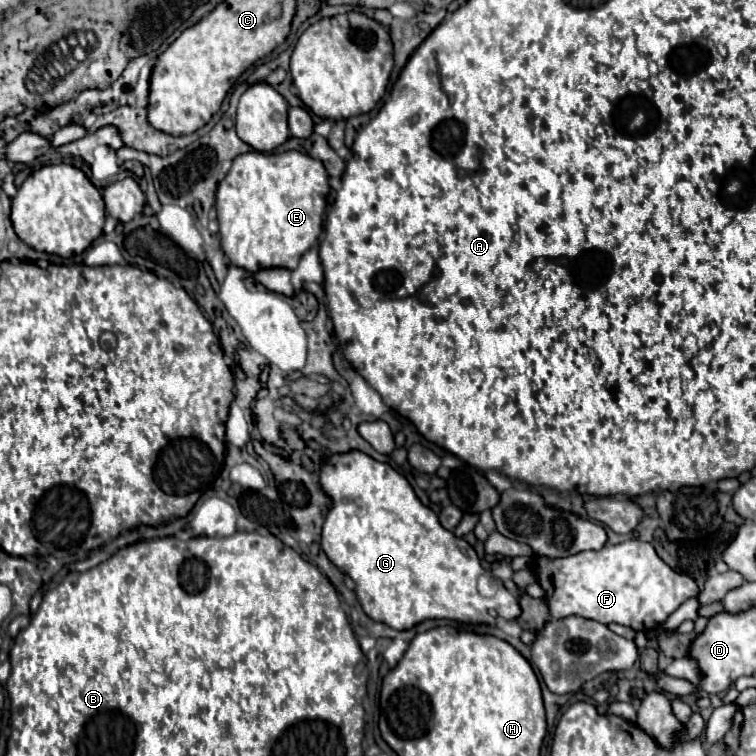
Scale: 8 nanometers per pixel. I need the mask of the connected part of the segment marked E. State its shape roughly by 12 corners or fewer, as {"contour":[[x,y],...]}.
{"contour":[[302,152],[240,154],[218,238],[252,274],[294,270],[330,192]]}

